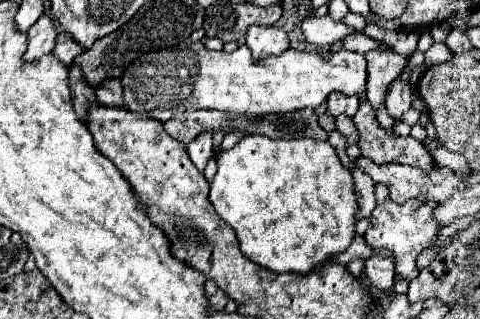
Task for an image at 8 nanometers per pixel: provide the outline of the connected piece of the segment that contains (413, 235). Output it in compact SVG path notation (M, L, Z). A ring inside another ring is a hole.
M375 185L375 197L377 197L377 207L371 213L371 227L365 231L365 241L371 249L399 249L399 275L405 281L411 281L413 277L419 275L419 269L415 265L417 255L431 247L437 241L437 235L443 225L435 221L433 211L435 211L435 201L421 201L421 199L411 199L405 203L395 203L389 197L389 189L385 185Z

